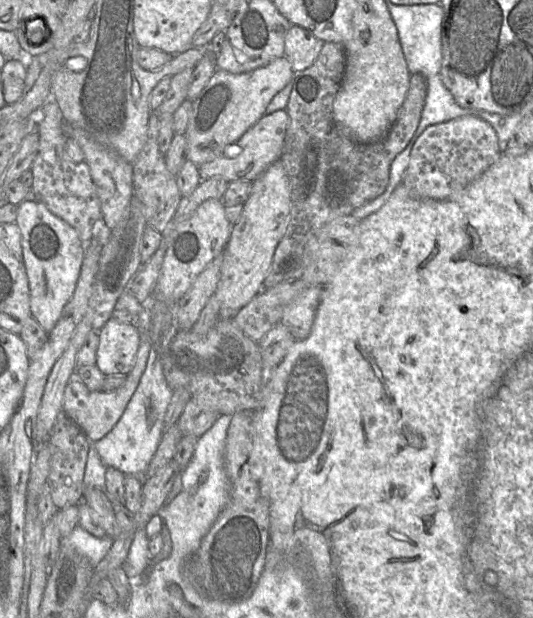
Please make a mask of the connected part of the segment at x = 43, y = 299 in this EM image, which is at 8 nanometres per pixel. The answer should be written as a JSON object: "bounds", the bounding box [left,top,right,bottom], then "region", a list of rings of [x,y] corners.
{"bounds":[16,200,85,334],"region":[[[38,200],[18,204],[16,223],[21,231],[23,259],[30,288],[32,317],[48,334],[56,326],[71,300],[80,276],[85,245],[75,228],[54,215]]]}

